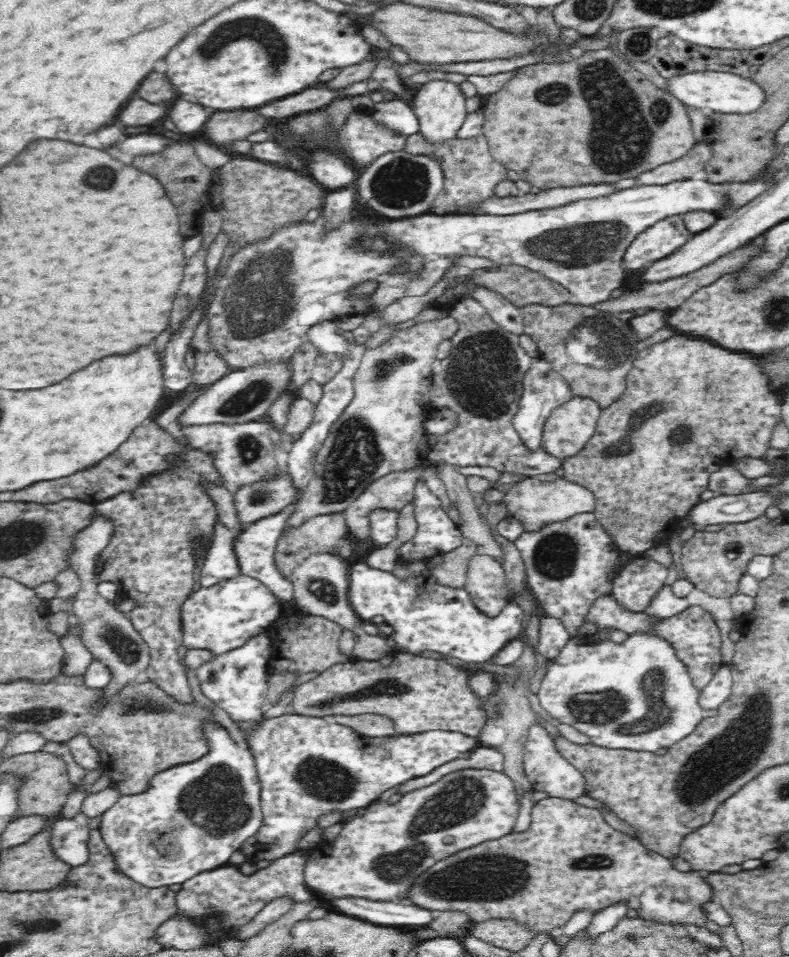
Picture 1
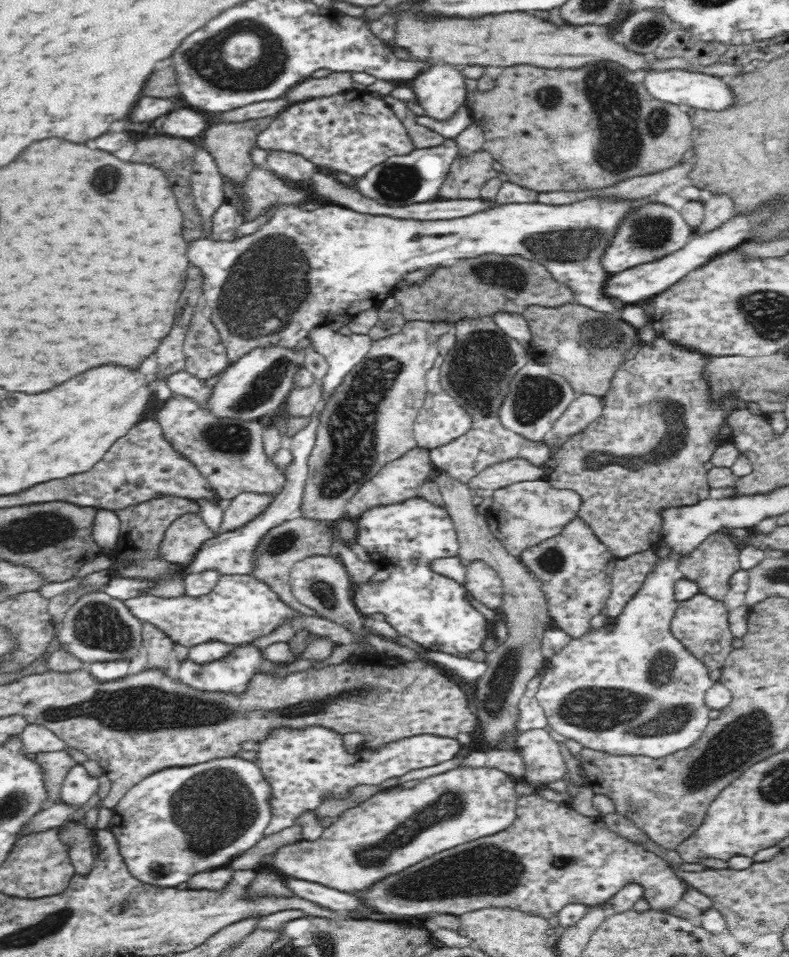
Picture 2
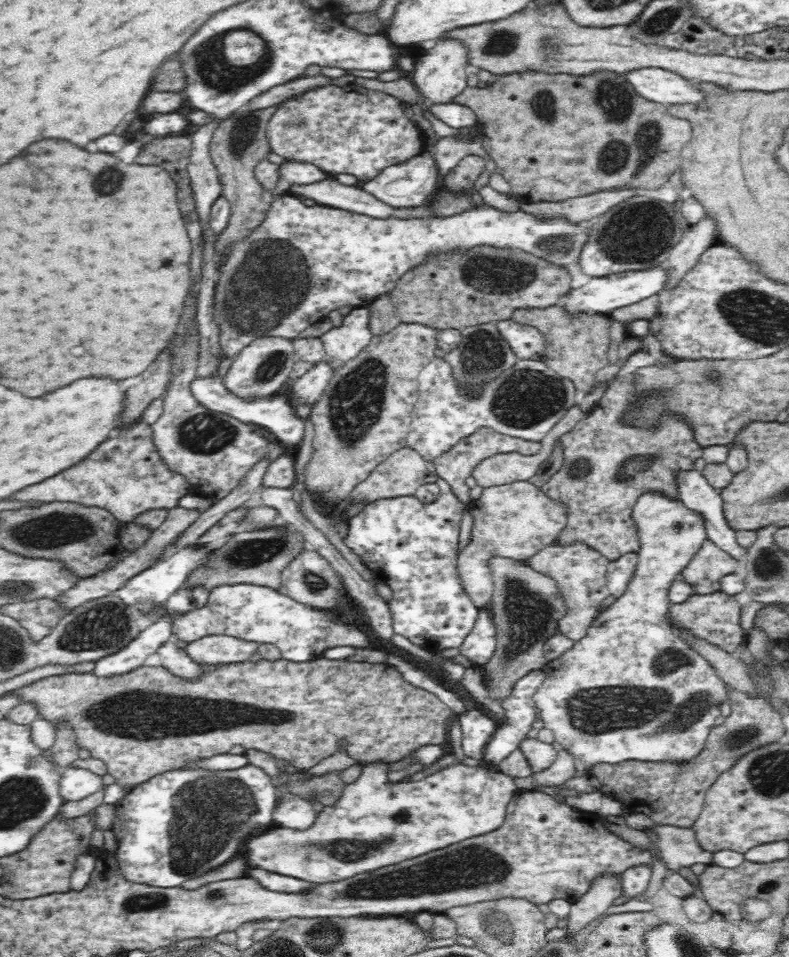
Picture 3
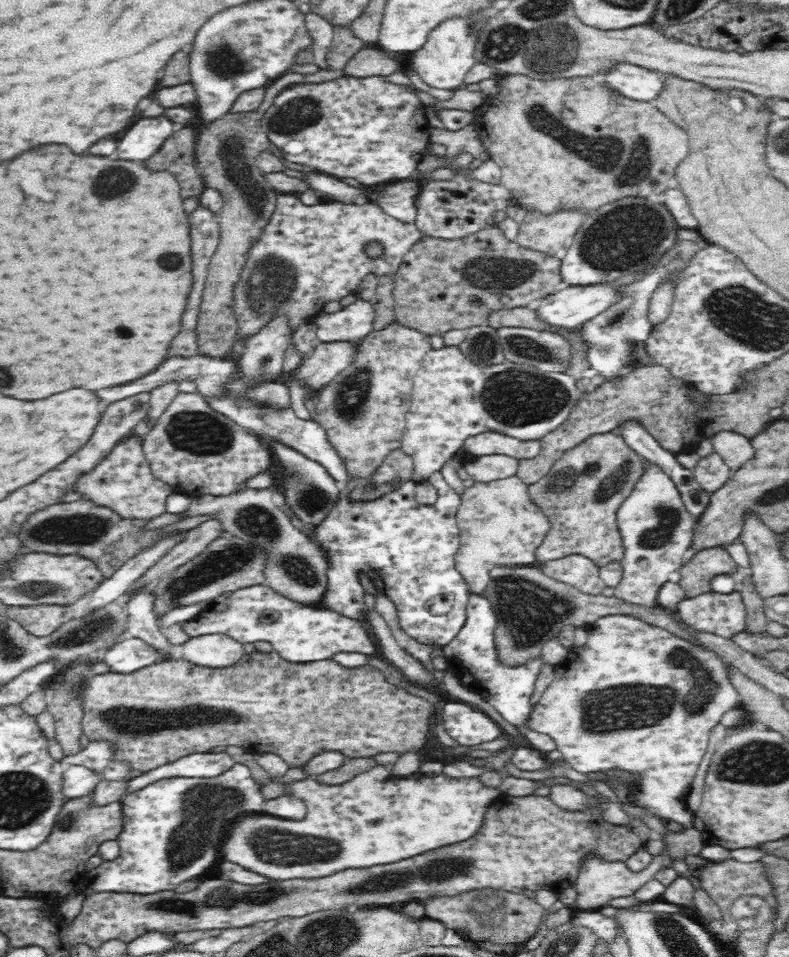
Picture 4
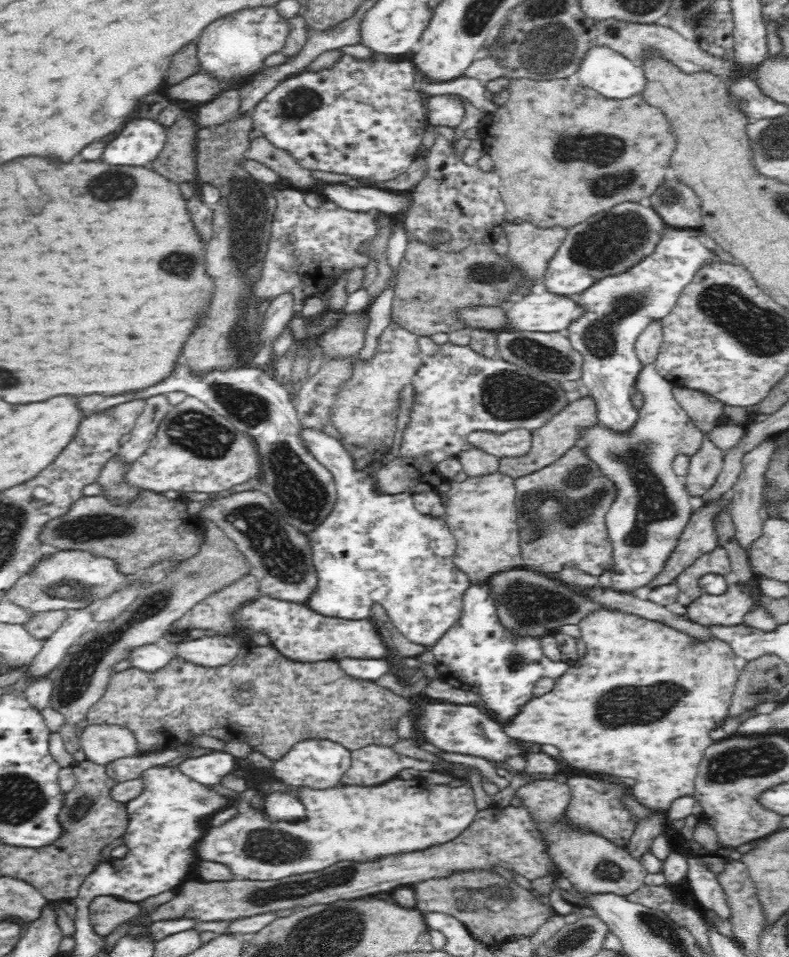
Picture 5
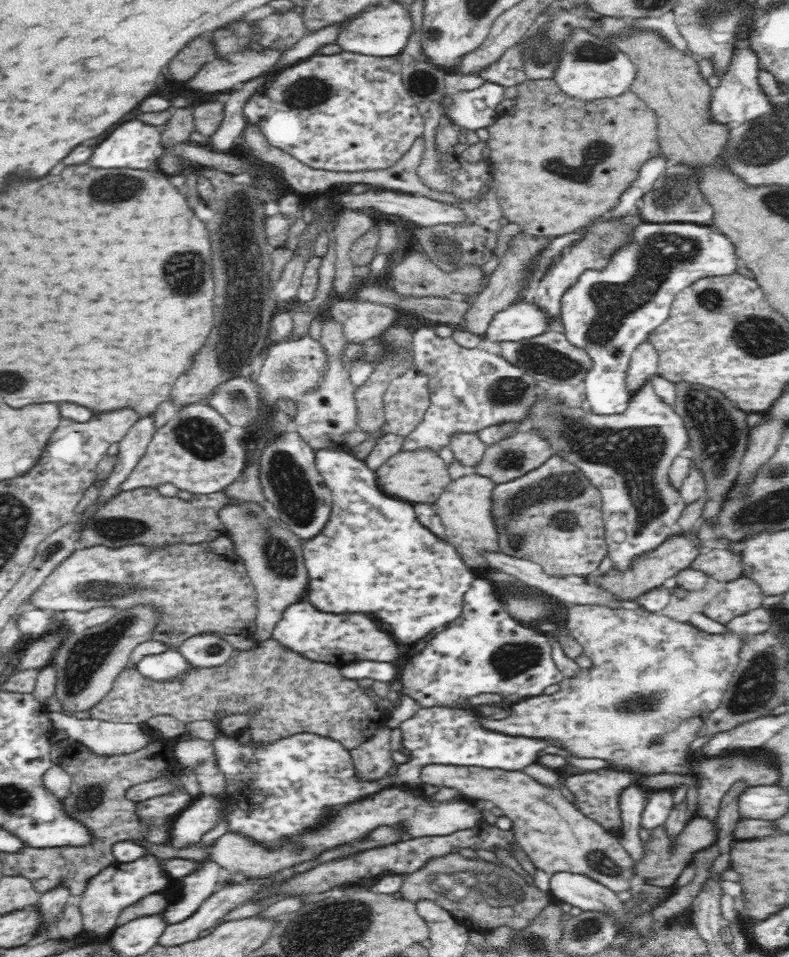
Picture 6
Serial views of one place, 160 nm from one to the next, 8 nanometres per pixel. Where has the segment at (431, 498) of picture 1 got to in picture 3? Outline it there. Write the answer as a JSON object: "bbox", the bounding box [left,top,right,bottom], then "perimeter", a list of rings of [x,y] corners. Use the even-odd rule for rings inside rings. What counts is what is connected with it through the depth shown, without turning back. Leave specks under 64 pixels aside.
{"bbox":[344,477,497,678],"perimeter":[[[436,477],[432,481],[439,486],[440,494],[431,503],[424,503],[415,495],[369,501],[360,513],[347,520],[348,534],[344,538],[344,546],[348,546],[352,554],[356,554],[372,570],[375,577],[383,578],[390,586],[393,598],[388,603],[396,634],[402,634],[410,642],[432,650],[434,655],[446,648],[459,647],[459,660],[478,670],[483,678],[490,677],[487,664],[497,642],[495,621],[489,607],[477,607],[464,590],[457,567],[460,520],[465,504],[458,500],[444,479]]]}

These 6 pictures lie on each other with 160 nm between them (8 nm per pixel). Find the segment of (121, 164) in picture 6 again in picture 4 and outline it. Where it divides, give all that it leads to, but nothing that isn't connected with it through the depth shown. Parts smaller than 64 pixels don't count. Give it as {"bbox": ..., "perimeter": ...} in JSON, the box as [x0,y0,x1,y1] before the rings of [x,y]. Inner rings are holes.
{"bbox":[116,116,177,160],"perimeter":[[[160,116],[160,118],[146,118],[146,120],[138,120],[136,124],[132,124],[122,140],[118,142],[118,148],[116,148],[116,154],[120,160],[148,160],[151,159],[154,154],[159,151],[159,148],[166,145],[167,138],[175,131],[177,125],[168,120],[166,116]]]}

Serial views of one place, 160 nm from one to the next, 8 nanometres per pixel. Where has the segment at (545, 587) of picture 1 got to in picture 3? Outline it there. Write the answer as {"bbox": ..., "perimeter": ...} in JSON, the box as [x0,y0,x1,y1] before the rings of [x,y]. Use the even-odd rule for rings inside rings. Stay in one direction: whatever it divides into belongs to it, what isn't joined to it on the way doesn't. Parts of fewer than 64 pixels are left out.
{"bbox":[526,543,610,642],"perimeter":[[[581,543],[572,547],[560,547],[552,544],[526,561],[528,566],[551,576],[558,582],[560,593],[564,595],[564,600],[567,601],[568,605],[568,614],[562,620],[558,620],[558,632],[574,642],[578,642],[586,636],[591,622],[598,614],[596,606],[610,595],[605,577],[608,563],[609,560],[600,555],[599,552]]]}

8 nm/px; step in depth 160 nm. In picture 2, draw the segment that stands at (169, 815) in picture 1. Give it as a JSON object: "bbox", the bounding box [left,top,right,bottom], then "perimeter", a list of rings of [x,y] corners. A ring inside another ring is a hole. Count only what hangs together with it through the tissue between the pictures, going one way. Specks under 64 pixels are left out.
{"bbox":[106,756,272,888],"perimeter":[[[230,756],[228,758],[220,758],[218,760],[208,761],[202,764],[195,764],[188,767],[166,768],[160,772],[155,772],[144,778],[138,784],[135,784],[120,802],[113,808],[113,816],[106,830],[112,831],[119,844],[120,854],[123,856],[124,862],[127,864],[128,870],[135,879],[145,882],[145,884],[154,884],[161,888],[177,887],[183,882],[190,881],[196,874],[204,871],[212,871],[218,866],[228,866],[232,858],[236,858],[238,854],[242,854],[244,850],[252,848],[258,840],[264,838],[264,832],[270,824],[272,816],[272,787],[264,778],[263,772],[254,761],[246,761],[241,757]],[[174,846],[182,846],[182,852],[176,852]]]}

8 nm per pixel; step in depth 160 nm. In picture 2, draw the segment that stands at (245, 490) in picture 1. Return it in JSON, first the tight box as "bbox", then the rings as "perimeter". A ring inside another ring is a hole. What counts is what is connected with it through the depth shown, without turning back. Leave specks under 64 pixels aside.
{"bbox":[218,493,274,535],"perimeter":[[[240,493],[230,499],[230,504],[223,511],[222,520],[218,527],[218,535],[230,533],[256,518],[269,504],[274,496],[266,494]]]}

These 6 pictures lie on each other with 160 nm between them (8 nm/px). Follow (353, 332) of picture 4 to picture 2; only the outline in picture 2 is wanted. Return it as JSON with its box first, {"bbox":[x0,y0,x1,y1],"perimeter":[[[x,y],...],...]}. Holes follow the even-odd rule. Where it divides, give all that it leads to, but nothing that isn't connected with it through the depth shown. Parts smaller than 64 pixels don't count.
{"bbox":[308,325,373,401],"perimeter":[[[326,325],[313,328],[308,337],[314,350],[322,354],[328,362],[328,372],[322,379],[325,401],[349,370],[364,360],[373,340],[369,334],[353,333],[346,336],[332,331]]]}

